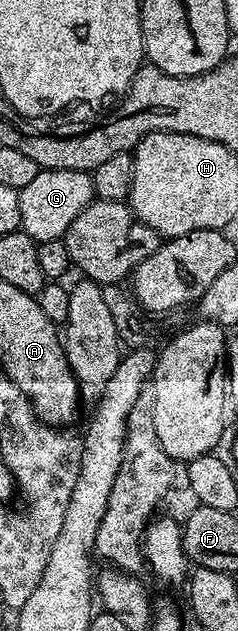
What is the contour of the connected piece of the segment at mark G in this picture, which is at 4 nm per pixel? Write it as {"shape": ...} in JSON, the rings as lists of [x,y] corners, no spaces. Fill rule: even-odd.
{"shape":[[[41,170],[26,187],[19,189],[22,200],[22,229],[38,244],[63,238],[74,216],[94,201],[92,175],[87,170]]]}

